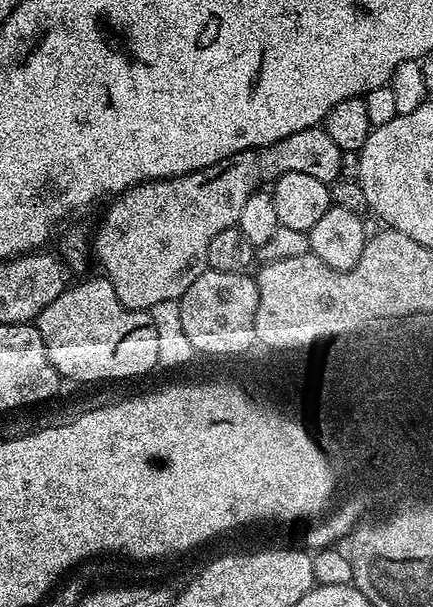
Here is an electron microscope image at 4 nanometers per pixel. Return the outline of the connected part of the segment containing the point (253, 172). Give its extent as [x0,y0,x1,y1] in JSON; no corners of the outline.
[94,127,344,311]

